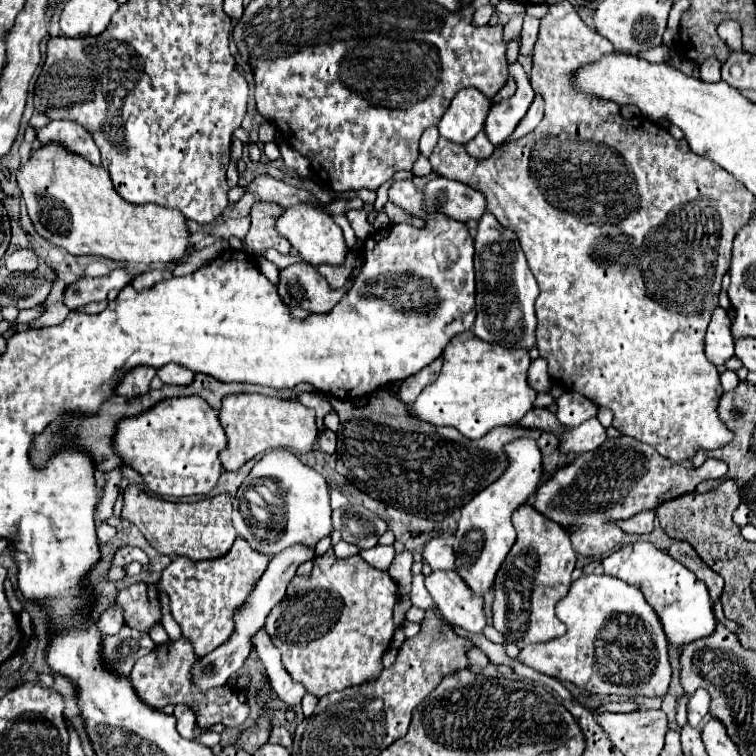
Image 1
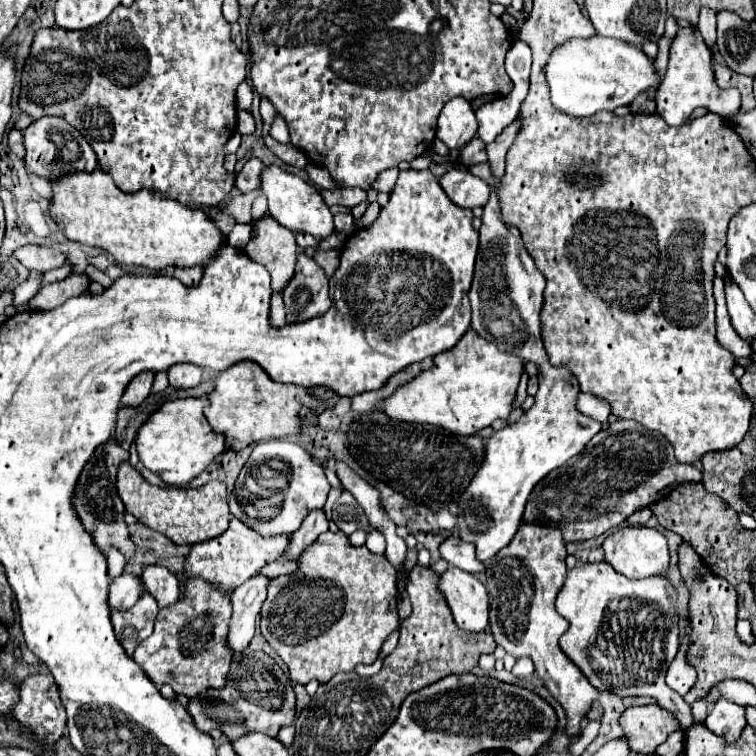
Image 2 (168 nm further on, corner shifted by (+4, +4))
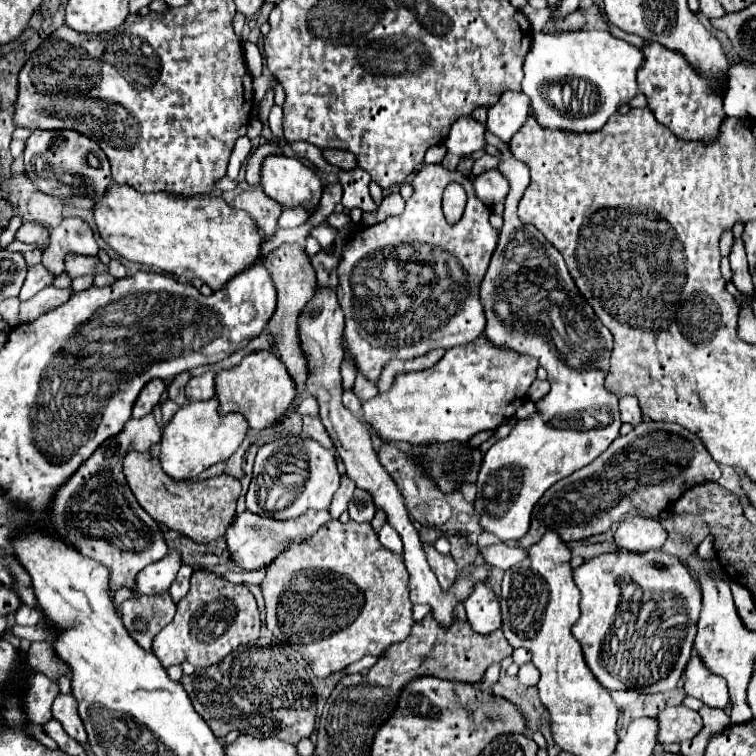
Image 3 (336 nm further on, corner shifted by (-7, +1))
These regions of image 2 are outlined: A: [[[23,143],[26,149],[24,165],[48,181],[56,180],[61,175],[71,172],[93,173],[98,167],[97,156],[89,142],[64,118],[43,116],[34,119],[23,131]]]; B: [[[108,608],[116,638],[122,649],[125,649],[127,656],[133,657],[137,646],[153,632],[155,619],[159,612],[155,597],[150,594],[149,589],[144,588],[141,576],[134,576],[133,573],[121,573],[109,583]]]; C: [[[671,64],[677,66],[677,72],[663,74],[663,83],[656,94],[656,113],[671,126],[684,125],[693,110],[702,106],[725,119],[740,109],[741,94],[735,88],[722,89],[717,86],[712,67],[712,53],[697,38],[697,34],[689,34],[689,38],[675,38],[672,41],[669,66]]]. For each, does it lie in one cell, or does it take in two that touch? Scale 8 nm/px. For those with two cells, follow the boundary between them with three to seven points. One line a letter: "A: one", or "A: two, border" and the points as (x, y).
A: one
B: two, border (143, 587), (138, 598), (130, 607), (110, 612)
C: one

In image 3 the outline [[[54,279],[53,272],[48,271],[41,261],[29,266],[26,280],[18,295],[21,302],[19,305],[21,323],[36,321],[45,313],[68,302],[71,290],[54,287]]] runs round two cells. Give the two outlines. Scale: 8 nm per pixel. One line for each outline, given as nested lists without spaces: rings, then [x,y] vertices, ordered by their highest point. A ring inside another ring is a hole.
[[[41,261],[38,264],[29,266],[26,280],[22,284],[20,294],[18,295],[20,302],[34,297],[35,293],[41,291],[44,287],[53,285],[54,279],[53,272],[48,271]]]
[[[49,285],[35,293],[34,297],[22,301],[19,305],[19,319],[21,323],[31,323],[43,317],[45,313],[60,307],[71,296],[71,290],[59,289]]]

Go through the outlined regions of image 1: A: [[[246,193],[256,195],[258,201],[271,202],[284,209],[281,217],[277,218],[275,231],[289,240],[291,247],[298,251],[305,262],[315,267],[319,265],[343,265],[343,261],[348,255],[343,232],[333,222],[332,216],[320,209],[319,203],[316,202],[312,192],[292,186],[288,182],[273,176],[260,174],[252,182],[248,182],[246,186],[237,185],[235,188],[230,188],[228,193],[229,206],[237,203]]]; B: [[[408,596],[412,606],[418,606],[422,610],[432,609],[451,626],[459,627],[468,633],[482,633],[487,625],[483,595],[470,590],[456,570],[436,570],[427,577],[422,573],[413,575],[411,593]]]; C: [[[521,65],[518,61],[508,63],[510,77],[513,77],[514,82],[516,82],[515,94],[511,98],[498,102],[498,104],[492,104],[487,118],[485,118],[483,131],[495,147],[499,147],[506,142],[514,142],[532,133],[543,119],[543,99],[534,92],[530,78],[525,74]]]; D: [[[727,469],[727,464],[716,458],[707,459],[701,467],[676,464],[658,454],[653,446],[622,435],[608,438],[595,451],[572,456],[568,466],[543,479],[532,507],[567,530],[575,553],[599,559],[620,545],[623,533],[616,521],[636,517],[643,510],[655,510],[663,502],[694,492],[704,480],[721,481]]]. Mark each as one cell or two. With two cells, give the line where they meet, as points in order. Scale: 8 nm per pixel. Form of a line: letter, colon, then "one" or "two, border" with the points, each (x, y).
A: two, border (318, 205), (311, 201), (302, 201), (295, 205), (287, 206), (284, 209)
B: two, border (426, 577), (424, 579), (425, 588), (440, 614)
C: two, border (536, 95), (522, 118), (507, 141)
D: one

